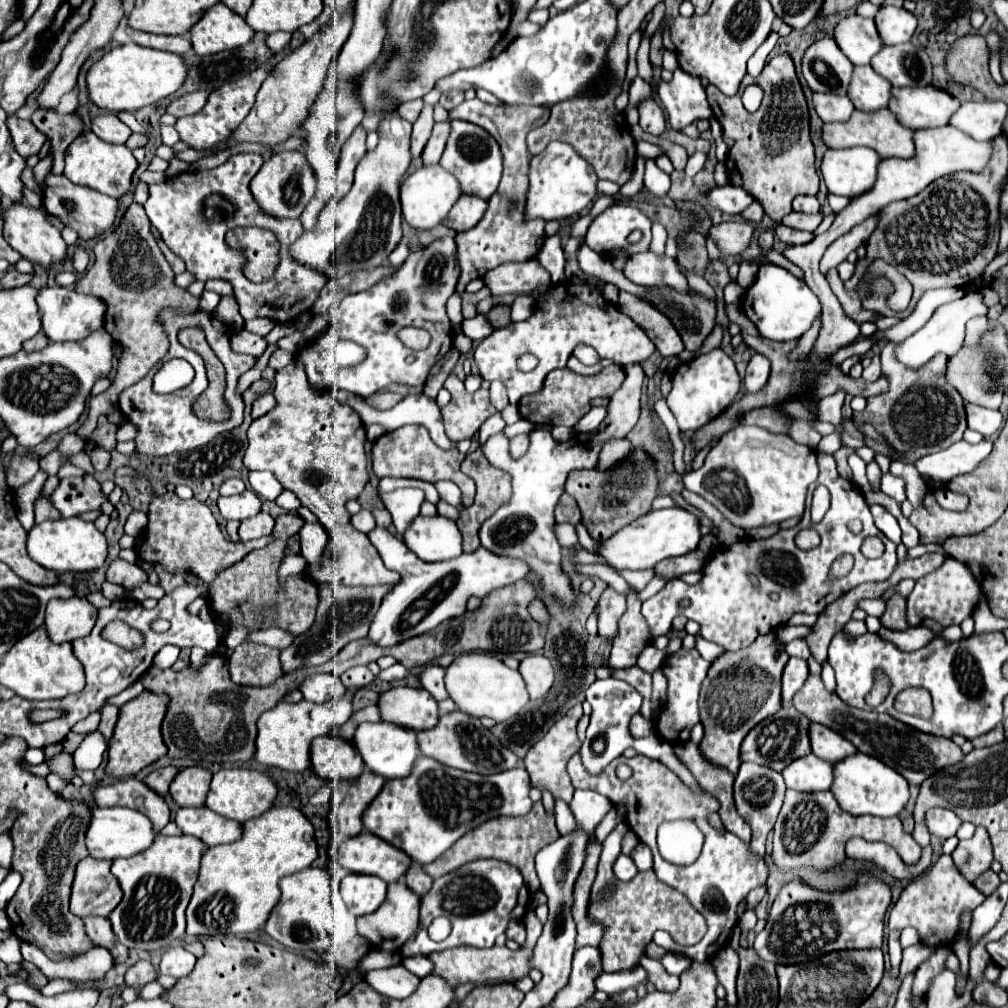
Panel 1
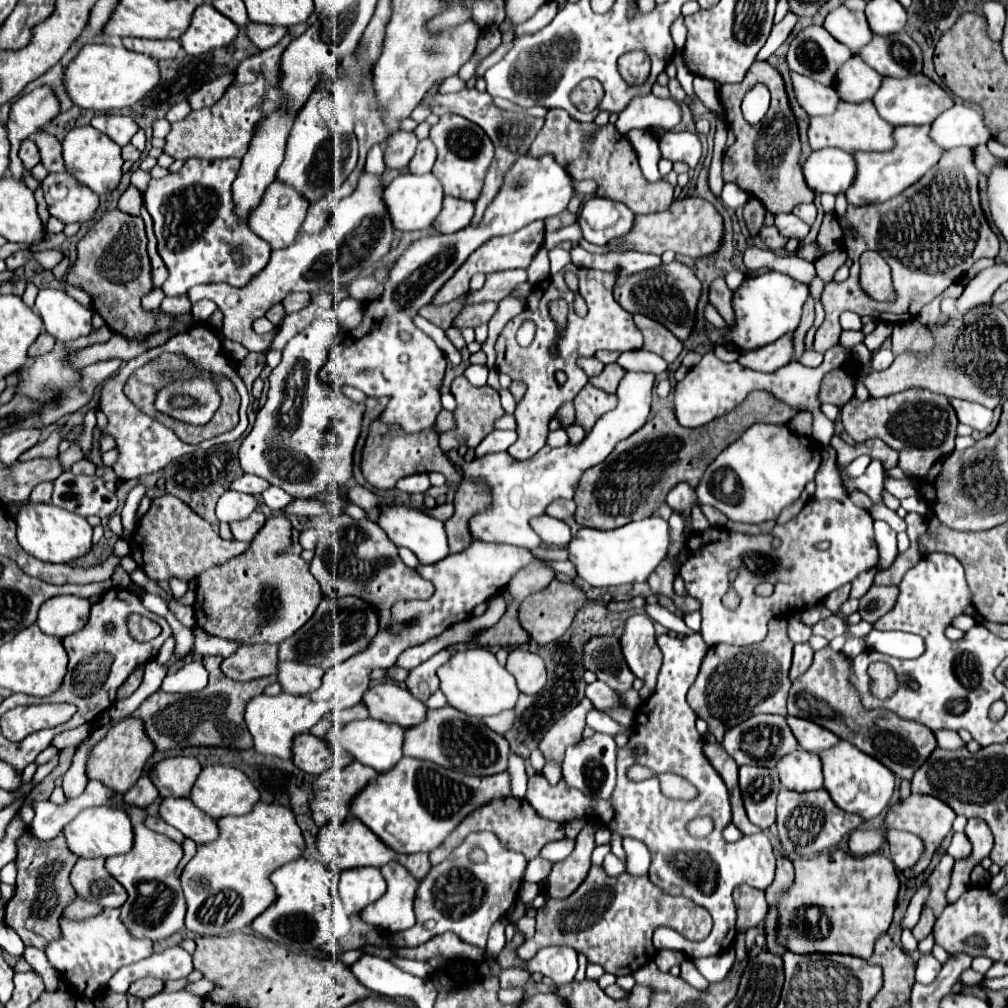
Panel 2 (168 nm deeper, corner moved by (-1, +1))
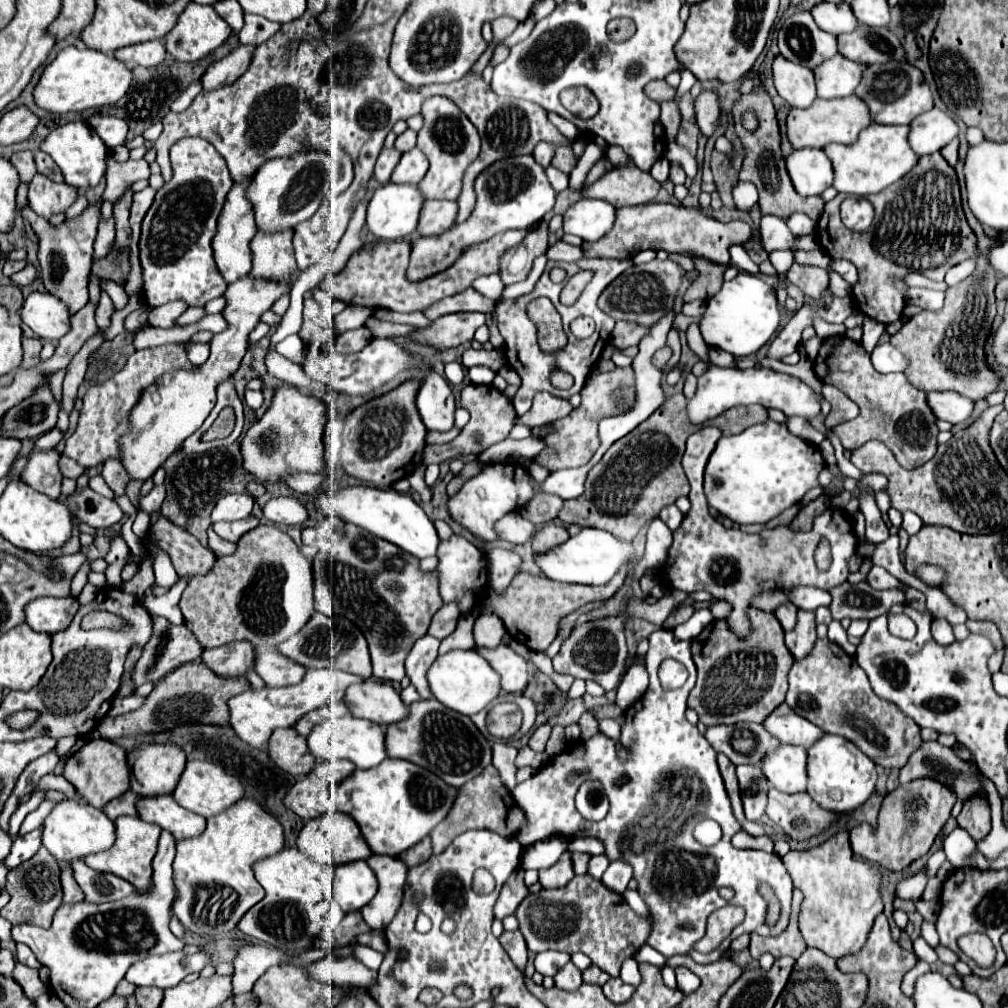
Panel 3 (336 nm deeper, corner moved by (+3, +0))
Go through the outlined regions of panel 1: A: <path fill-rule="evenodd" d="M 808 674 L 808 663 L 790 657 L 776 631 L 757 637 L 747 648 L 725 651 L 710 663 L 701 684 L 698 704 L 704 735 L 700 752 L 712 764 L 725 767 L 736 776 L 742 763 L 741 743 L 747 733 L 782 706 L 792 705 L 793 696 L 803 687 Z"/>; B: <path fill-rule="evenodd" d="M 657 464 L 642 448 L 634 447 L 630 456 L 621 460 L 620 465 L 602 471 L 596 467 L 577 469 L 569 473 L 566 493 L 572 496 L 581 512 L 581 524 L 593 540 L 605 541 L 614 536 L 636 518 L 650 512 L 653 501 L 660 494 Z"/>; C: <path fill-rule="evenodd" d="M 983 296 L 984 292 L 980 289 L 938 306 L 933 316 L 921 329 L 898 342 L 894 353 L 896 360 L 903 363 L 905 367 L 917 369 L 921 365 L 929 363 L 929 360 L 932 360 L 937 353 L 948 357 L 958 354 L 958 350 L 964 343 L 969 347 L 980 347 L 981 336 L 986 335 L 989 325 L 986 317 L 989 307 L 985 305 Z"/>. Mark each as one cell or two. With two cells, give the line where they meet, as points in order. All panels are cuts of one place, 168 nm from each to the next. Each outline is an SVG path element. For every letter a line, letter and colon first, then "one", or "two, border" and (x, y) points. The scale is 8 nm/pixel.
A: two, border (789, 656), (781, 673), (781, 703), (783, 705)
B: one
C: two, border (985, 316), (973, 317), (965, 325), (964, 342)

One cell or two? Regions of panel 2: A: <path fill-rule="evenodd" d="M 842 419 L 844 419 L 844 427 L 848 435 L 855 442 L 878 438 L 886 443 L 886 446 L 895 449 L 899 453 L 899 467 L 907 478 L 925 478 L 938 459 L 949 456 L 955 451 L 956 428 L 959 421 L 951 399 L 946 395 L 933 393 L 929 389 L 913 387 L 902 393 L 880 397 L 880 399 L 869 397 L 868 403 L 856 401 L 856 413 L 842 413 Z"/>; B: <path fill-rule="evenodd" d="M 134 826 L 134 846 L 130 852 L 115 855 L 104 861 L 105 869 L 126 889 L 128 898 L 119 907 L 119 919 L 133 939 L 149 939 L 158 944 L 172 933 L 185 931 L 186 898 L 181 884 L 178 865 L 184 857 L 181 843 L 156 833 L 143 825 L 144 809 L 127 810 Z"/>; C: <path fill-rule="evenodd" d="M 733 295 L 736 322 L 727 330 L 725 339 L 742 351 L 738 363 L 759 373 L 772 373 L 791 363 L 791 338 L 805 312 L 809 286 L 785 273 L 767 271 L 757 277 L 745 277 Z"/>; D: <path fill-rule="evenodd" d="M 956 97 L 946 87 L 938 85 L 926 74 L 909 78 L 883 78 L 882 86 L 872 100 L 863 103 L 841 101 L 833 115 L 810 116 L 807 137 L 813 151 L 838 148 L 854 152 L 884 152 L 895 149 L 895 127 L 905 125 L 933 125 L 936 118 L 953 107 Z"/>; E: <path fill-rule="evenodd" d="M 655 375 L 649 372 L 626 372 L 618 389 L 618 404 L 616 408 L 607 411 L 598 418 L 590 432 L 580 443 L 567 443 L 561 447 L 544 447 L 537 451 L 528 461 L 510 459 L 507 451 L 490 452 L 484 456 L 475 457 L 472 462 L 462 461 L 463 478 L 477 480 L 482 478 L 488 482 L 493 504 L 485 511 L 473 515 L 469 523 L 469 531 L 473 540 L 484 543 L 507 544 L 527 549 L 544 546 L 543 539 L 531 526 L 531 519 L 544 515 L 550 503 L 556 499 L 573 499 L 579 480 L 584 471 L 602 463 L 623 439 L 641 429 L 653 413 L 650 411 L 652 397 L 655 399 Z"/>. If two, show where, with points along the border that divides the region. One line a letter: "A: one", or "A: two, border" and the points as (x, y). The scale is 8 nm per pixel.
A: one
B: one
C: two, border (791, 335), (789, 333), (785, 334), (772, 342), (742, 352)
D: two, border (872, 100), (877, 112), (894, 128)
E: one

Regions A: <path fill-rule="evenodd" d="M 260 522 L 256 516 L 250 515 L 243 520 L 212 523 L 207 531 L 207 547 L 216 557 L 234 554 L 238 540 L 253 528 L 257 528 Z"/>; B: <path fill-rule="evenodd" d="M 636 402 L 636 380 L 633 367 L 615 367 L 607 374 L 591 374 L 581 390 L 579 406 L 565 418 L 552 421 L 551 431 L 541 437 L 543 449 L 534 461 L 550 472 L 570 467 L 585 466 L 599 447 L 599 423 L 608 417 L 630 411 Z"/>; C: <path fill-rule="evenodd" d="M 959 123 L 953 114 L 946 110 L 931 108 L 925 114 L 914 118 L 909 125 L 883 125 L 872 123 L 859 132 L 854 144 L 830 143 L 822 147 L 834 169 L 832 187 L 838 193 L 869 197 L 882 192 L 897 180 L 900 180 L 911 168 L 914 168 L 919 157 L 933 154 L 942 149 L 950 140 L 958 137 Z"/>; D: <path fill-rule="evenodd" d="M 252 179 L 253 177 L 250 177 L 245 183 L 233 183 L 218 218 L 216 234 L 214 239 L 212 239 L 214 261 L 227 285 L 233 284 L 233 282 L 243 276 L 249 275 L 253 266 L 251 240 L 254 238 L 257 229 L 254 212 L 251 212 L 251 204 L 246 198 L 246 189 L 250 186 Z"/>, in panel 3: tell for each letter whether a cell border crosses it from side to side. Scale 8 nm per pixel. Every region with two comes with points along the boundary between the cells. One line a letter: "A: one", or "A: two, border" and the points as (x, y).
A: two, border (211, 526), (218, 536), (236, 543)
B: one
C: two, border (909, 125), (906, 137), (907, 143), (919, 156)
D: one

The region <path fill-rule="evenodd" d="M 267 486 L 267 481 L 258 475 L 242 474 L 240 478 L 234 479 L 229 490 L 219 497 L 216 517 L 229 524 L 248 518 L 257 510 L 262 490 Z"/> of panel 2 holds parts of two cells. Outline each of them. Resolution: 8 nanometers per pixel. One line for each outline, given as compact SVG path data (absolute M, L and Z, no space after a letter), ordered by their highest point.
M242 474L240 478L234 479L229 490L255 495L260 498L262 490L267 488L267 481L258 475Z
M227 490L218 499L216 517L221 522L231 524L248 518L253 511L257 510L259 503L260 499L255 495Z

